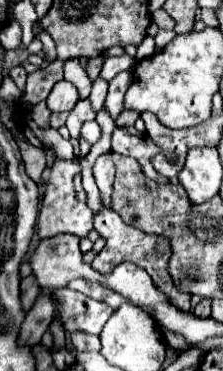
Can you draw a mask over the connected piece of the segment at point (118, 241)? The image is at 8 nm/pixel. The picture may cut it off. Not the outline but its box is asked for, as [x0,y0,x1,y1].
[90,208,190,312]

